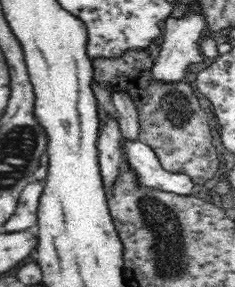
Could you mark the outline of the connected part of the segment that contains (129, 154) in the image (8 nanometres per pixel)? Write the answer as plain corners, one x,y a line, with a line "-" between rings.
123,140
121,144
125,150
123,160
127,162
131,170
135,170
133,174
139,176
141,186
157,188
169,194
179,194
179,196
191,196
191,192
197,188
187,174
173,174
169,170
163,170
157,154
147,144
139,140
135,142

